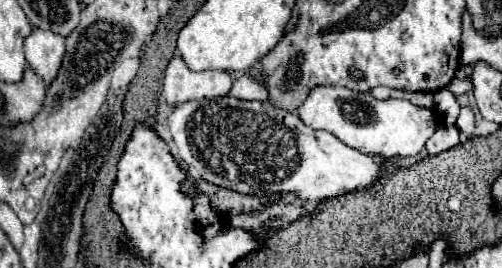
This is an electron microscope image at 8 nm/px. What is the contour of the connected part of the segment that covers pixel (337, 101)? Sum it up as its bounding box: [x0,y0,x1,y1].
[297,86,439,158]

